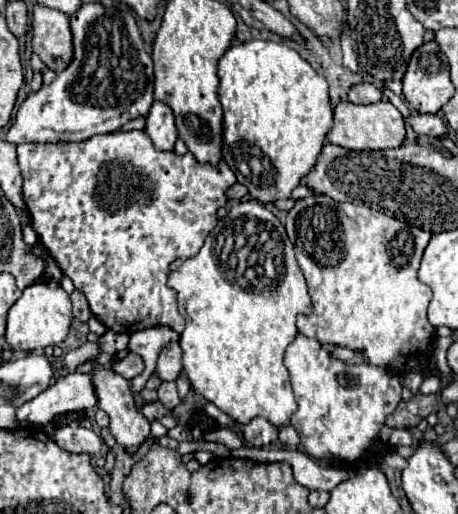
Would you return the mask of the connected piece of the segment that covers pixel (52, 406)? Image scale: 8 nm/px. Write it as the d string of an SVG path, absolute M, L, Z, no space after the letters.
M70 373L68 377L60 377L48 391L40 393L32 403L24 403L16 411L18 427L28 425L48 425L54 417L84 411L96 405L94 387L90 375Z

